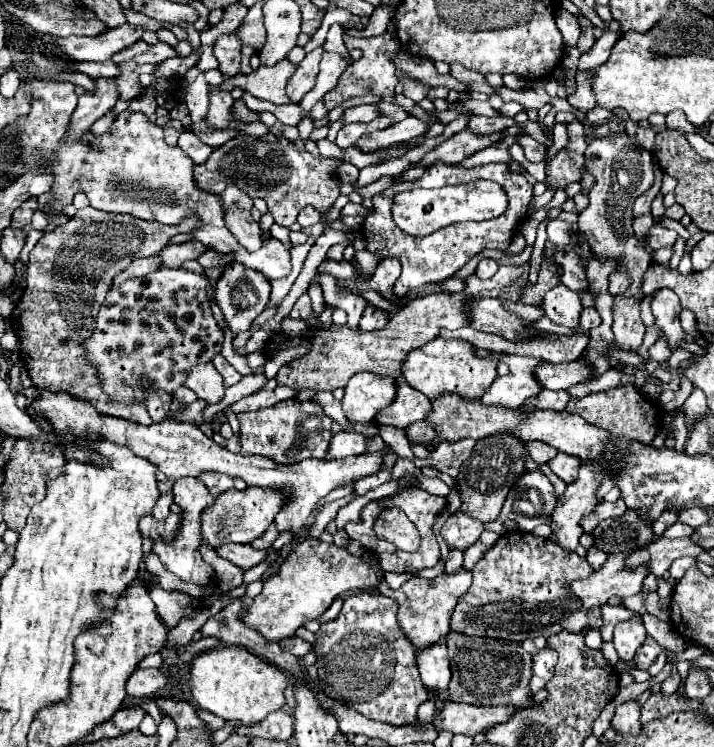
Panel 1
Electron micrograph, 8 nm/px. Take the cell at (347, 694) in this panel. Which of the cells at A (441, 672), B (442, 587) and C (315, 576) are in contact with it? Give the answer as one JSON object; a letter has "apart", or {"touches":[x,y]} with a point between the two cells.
{"A":{"touches":[419,673]},"B":{"touches":[396,618]},"C":{"touches":[359,590]}}

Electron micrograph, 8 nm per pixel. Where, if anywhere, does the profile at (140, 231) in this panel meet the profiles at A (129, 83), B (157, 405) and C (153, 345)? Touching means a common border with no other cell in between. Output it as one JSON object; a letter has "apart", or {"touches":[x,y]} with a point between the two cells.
{"A":"apart","B":{"touches":[148,412]},"C":{"touches":[92,366]}}

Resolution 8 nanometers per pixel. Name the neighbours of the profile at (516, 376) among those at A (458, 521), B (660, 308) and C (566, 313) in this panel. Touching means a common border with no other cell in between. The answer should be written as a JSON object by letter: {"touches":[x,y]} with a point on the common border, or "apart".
{"A":"apart","B":"apart","C":"apart"}

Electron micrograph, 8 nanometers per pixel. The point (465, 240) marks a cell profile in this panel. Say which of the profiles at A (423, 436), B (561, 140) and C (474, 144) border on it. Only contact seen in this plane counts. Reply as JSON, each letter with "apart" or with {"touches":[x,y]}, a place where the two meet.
{"A":"apart","B":"apart","C":{"touches":[447,163]}}

